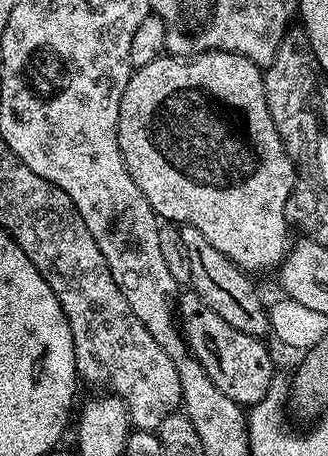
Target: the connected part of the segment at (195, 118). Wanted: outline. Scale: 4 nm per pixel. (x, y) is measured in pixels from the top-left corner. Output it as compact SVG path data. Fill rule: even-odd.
M209 50L206 54L198 54L194 58L176 58L163 56L152 60L152 64L137 67L128 80L128 88L124 88L124 100L120 100L120 124L118 125L118 143L120 152L124 156L124 164L136 180L136 188L144 192L144 200L153 208L159 219L179 227L191 226L196 232L201 232L208 244L216 248L216 252L224 252L228 260L235 262L240 269L258 276L265 266L277 268L290 252L292 237L290 238L291 223L288 221L288 207L290 195L296 185L296 167L286 145L280 140L280 132L276 132L276 124L272 120L272 112L268 112L266 99L266 80L263 67L257 66L248 56L240 56L223 50Z

